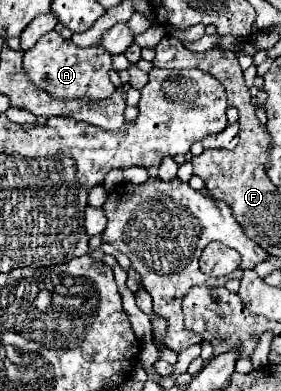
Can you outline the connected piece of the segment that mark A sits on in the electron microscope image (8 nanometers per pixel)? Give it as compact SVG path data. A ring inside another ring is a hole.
M46 33L30 51L24 53L24 71L28 79L50 97L56 99L86 99L88 103L96 103L108 99L116 87L112 85L108 73L112 69L112 55L100 51L98 47L76 47L72 41L62 39L58 33Z

